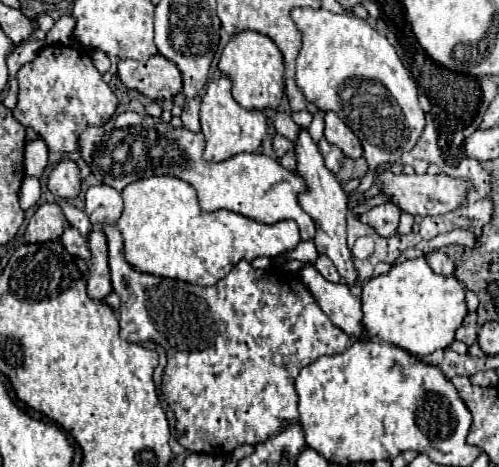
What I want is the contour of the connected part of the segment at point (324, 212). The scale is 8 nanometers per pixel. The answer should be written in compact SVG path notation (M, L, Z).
M306 129L300 131L300 137L296 141L296 159L298 159L298 175L304 177L308 191L300 195L300 207L314 219L316 223L316 249L318 253L326 255L332 259L332 263L336 265L340 277L344 279L346 285L356 285L356 269L352 265L352 255L346 247L346 213L348 213L348 195L342 191L342 185L336 181L336 177L324 167L322 155L318 151L318 145L312 141L312 137L308 135Z

